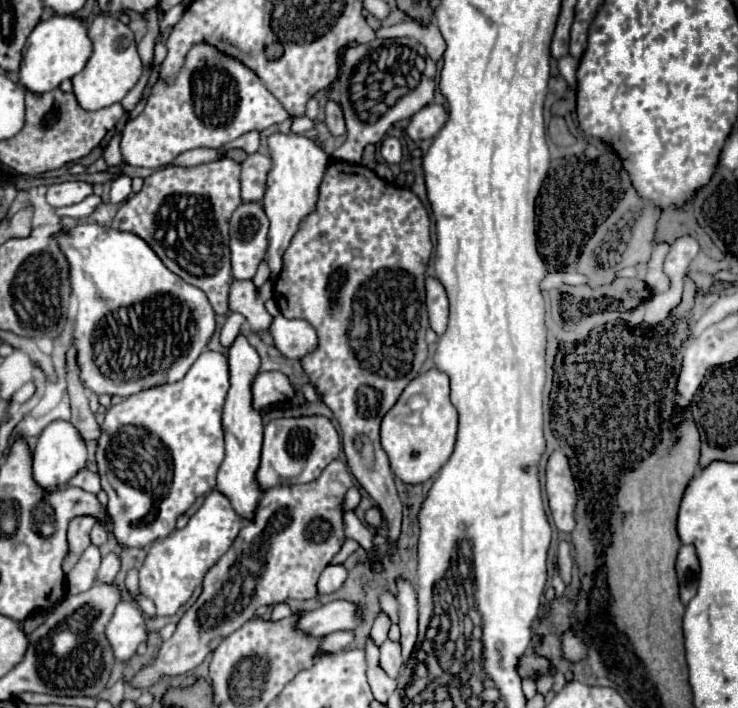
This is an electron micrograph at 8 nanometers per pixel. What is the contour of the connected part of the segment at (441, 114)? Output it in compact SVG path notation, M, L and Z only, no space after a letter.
M431 103L411 117L411 123L407 127L407 135L415 141L435 137L441 131L445 121L447 121L447 109L443 105Z

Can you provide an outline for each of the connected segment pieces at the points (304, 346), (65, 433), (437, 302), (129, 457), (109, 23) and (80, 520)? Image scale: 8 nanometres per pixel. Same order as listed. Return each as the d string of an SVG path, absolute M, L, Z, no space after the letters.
M279 315L273 319L269 331L275 347L289 359L301 361L317 347L315 329L303 319L285 319Z
M53 421L49 423L33 451L33 477L43 489L55 489L67 485L67 481L87 465L87 447L79 431L75 431L71 421Z
M427 277L427 311L431 329L437 333L437 337L441 337L443 331L447 331L449 299L443 285L433 277Z
M203 351L203 355L199 355L199 359L193 363L191 371L187 371L179 383L139 391L107 411L95 457L101 475L101 487L109 495L107 513L111 517L113 535L121 547L145 547L155 539L171 535L175 531L177 517L183 515L197 497L215 487L217 469L225 455L221 409L227 389L227 357L223 353Z
M97 15L95 21L89 25L89 37L93 41L93 55L89 57L83 71L77 73L71 81L77 103L87 111L95 111L121 101L139 81L143 73L143 63L137 53L137 43L131 29L115 17Z
M75 517L69 523L69 533L67 533L69 553L67 553L67 559L63 561L63 573L69 573L75 567L75 563L79 561L79 557L83 555L83 551L91 545L89 533L91 533L93 525L95 525L93 517Z

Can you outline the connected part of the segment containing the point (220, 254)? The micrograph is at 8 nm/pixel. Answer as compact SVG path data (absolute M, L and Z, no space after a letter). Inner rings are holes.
M227 157L197 167L161 167L145 177L143 189L131 195L113 219L113 229L139 235L169 271L199 287L217 315L229 311L227 299L235 281L229 255L229 219L241 203L239 171L239 163Z

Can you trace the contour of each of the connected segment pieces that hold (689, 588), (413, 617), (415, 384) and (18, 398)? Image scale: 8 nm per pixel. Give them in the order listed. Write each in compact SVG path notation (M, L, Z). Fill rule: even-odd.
M681 545L677 555L677 577L679 577L681 601L683 605L687 605L697 593L697 581L699 581L699 561L693 545Z
M403 579L397 581L399 595L399 627L401 627L401 653L407 663L417 643L417 593L415 587Z
M439 369L417 375L400 395L397 405L383 417L381 445L389 455L393 473L403 483L423 483L439 473L451 457L457 433L457 411L449 401L449 379ZM430 431L430 435L425 435Z
M27 383L27 385L23 385L19 391L15 391L15 393L9 397L9 403L25 403L27 399L31 399L33 393L35 393L35 385Z

